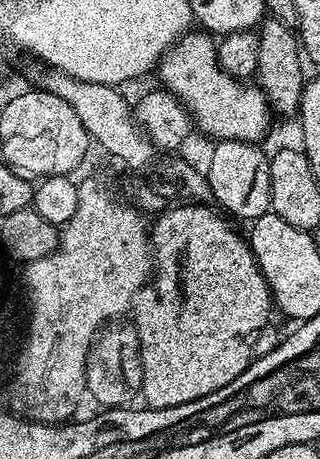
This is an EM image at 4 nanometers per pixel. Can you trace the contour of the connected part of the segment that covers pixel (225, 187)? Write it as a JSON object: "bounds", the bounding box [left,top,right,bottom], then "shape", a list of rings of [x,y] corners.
{"bounds":[206,141,272,223],"shape":[[[216,141],[213,146],[212,158],[208,161],[208,169],[206,168],[213,202],[233,218],[241,217],[245,223],[257,221],[272,207],[269,154],[264,154],[259,144],[247,141]]]}

